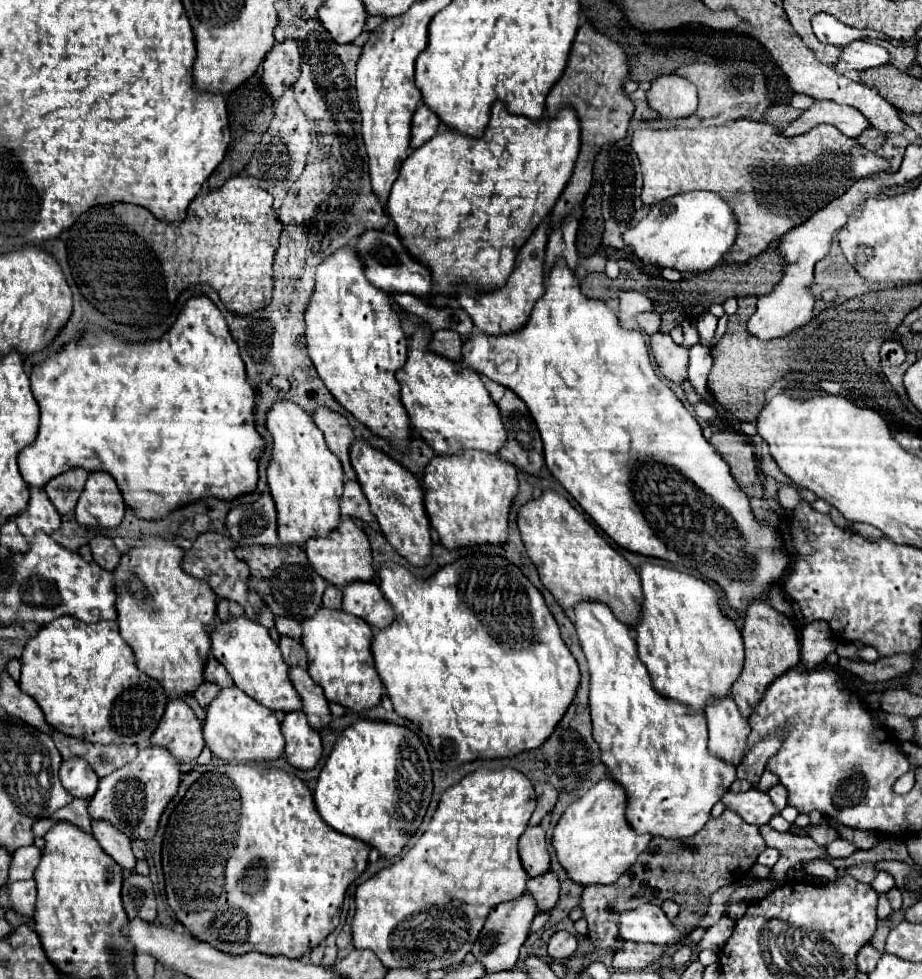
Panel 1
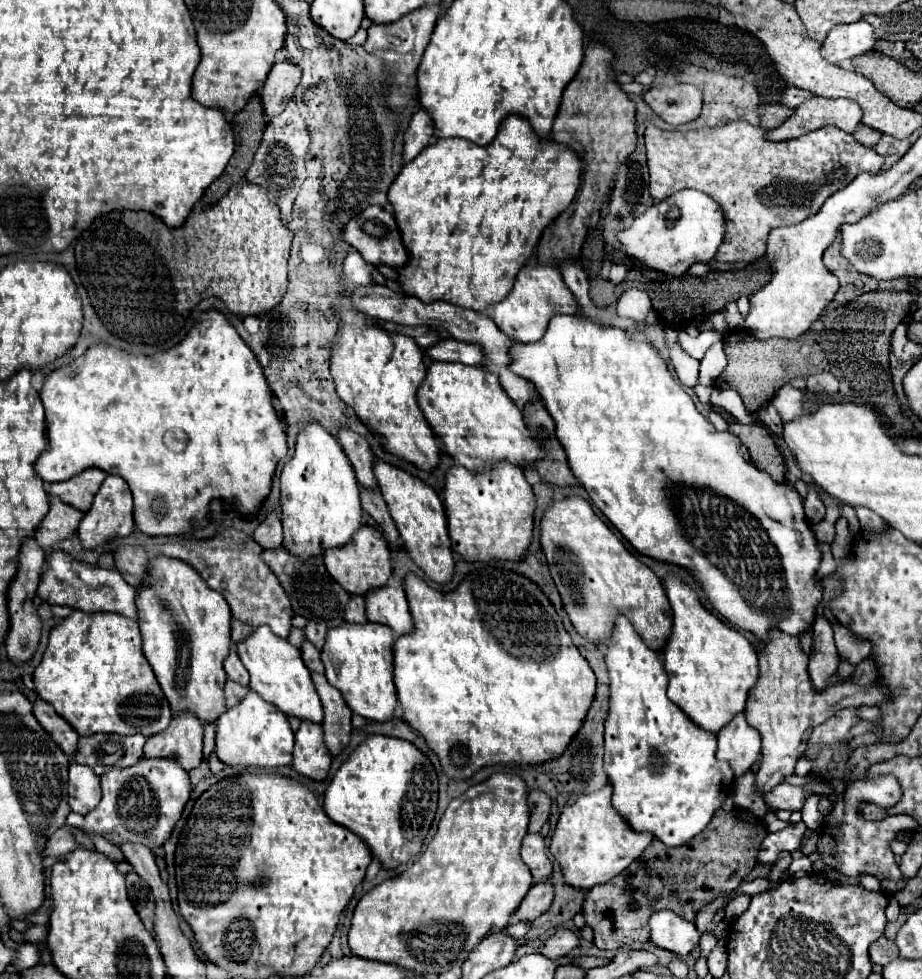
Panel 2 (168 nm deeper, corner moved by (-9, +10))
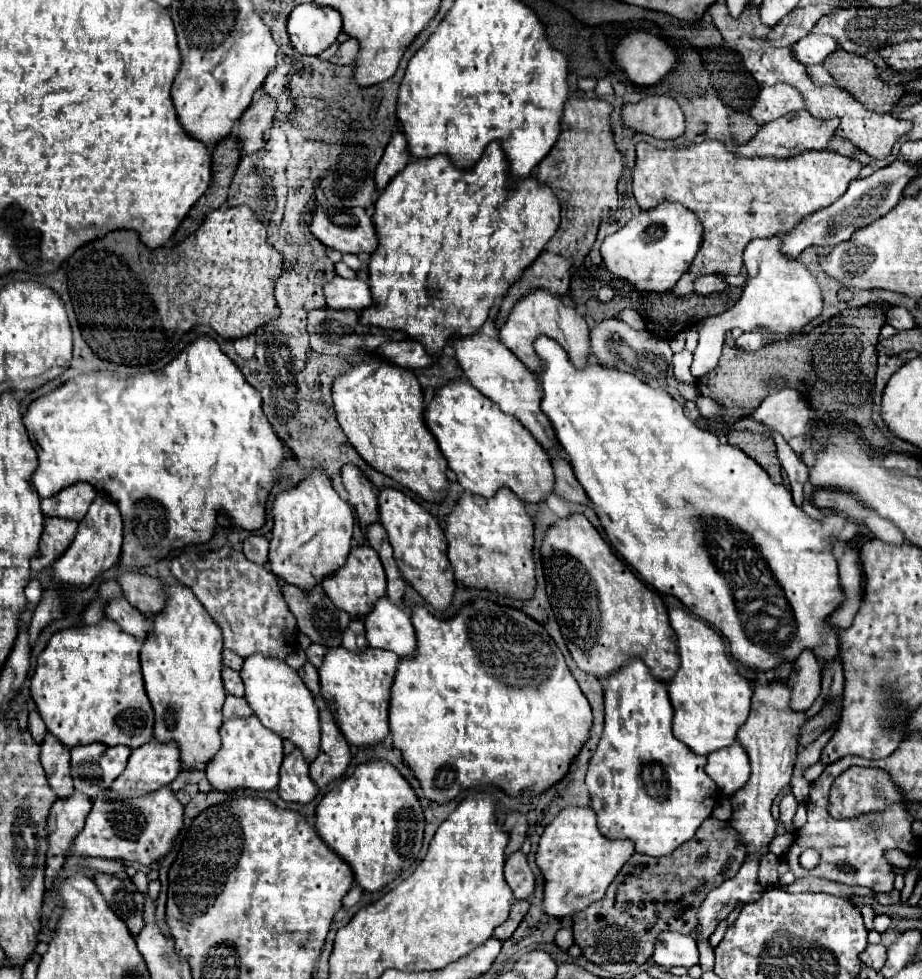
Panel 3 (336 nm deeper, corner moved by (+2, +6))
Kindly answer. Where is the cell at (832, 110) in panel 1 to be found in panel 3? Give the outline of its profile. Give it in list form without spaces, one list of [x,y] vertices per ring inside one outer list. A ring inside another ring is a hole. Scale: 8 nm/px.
[[[807,110],[801,112],[791,112],[787,116],[781,116],[769,124],[765,124],[747,144],[741,144],[735,154],[737,158],[777,158],[777,160],[785,160],[785,158],[793,158],[805,150],[823,150],[827,146],[827,142],[833,138],[835,130],[839,126],[839,118],[831,118],[831,120],[817,120],[813,118]]]

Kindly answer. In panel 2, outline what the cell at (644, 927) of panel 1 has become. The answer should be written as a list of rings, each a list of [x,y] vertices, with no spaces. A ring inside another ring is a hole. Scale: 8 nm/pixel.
[[[658,910],[648,920],[650,926],[650,940],[652,944],[666,948],[670,952],[676,952],[680,956],[686,956],[692,952],[692,948],[698,944],[700,934],[696,926],[678,914],[672,914],[672,910]]]

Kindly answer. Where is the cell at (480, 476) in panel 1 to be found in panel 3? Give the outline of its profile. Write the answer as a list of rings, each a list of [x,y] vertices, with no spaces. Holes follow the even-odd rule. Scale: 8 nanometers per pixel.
[[[501,488],[489,500],[465,492],[447,518],[445,536],[449,542],[449,562],[455,570],[455,578],[463,586],[489,590],[513,600],[533,598],[537,586],[533,560],[533,520],[527,514],[525,504],[509,492],[509,488]]]

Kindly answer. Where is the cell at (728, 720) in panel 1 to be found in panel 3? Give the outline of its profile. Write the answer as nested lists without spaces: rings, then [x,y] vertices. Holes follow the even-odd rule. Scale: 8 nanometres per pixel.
[[[735,742],[733,746],[711,752],[707,756],[705,772],[725,796],[731,796],[749,780],[749,758],[743,746]]]

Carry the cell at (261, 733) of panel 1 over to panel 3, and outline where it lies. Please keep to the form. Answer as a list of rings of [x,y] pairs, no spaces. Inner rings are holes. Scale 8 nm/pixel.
[[[257,716],[225,720],[221,726],[223,746],[217,756],[207,764],[207,780],[213,790],[255,790],[271,792],[279,786],[279,766],[283,762],[283,740],[269,728],[265,728]]]

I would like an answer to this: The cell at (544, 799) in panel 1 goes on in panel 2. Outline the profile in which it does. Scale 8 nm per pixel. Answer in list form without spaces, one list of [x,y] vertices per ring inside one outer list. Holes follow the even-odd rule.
[[[532,790],[530,796],[528,796],[528,802],[530,802],[530,806],[532,806],[528,832],[540,832],[540,828],[546,824],[548,816],[550,816],[552,800],[550,800],[548,794],[544,794],[542,790]]]

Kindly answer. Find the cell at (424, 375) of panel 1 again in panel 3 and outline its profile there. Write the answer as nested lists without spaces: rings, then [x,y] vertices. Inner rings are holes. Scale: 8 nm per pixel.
[[[453,380],[435,390],[425,422],[439,442],[449,468],[457,474],[457,482],[483,498],[507,486],[523,502],[537,504],[553,494],[553,468],[549,454],[529,434],[529,430],[513,416],[503,414],[495,402],[485,398],[465,380]]]

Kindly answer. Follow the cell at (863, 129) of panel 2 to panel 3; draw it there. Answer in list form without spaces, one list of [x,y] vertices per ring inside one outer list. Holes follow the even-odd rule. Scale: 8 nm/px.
[[[833,136],[825,148],[833,150],[833,152],[837,152],[841,156],[853,156],[853,152],[855,152],[855,146],[849,140],[839,138],[839,136]]]

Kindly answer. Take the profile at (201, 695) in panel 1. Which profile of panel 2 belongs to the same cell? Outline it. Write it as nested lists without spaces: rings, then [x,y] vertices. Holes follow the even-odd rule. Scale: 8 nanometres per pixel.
[[[226,680],[226,684],[224,684],[226,706],[230,708],[232,704],[238,704],[238,702],[240,702],[240,700],[246,696],[246,692],[248,692],[248,688],[244,688],[244,686],[240,686],[240,684],[232,682],[232,680]]]

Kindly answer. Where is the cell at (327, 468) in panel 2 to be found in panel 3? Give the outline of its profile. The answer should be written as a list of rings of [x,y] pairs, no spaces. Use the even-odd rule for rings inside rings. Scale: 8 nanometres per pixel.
[[[313,470],[307,480],[297,484],[295,488],[279,494],[273,504],[273,538],[269,546],[269,568],[271,572],[285,580],[287,584],[293,584],[301,590],[311,590],[313,586],[321,584],[329,574],[335,574],[347,560],[351,550],[351,538],[353,538],[353,512],[345,500],[333,490],[331,480],[321,474],[321,470]]]

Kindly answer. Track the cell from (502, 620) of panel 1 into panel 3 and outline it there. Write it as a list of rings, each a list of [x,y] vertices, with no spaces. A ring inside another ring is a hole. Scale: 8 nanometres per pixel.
[[[487,600],[467,604],[451,620],[439,620],[423,606],[415,606],[411,620],[417,632],[417,656],[405,658],[397,666],[389,728],[393,748],[403,754],[405,764],[415,772],[425,798],[447,804],[461,790],[489,784],[509,796],[521,792],[541,794],[541,790],[549,790],[565,778],[569,762],[589,738],[593,716],[547,630],[523,612]]]

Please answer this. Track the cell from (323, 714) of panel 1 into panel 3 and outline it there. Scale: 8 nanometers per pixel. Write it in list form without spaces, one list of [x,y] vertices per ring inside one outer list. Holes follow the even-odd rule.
[[[317,696],[315,702],[321,710],[321,752],[309,768],[309,776],[319,788],[323,788],[345,774],[351,762],[351,752],[347,740],[333,720],[333,714],[327,710],[325,700]]]

